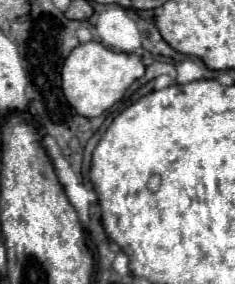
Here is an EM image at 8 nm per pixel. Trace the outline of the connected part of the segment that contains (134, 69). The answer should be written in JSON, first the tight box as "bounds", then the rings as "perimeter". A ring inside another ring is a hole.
{"bounds":[62,42,144,118],"perimeter":[[[86,42],[78,44],[70,56],[64,62],[62,68],[62,92],[70,106],[86,118],[100,116],[104,110],[108,110],[114,102],[118,102],[126,88],[144,76],[144,64],[142,58],[136,54],[124,54],[124,52],[112,52],[104,48],[100,42]]]}

